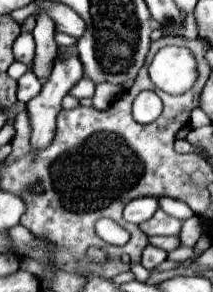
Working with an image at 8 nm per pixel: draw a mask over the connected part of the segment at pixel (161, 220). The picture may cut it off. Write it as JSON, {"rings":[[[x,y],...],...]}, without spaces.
{"rings":[[[157,209],[157,213],[149,221],[141,223],[139,227],[145,235],[173,235],[173,237],[179,237],[179,233],[181,233],[181,221],[169,217],[163,209]]]}

